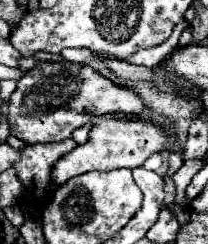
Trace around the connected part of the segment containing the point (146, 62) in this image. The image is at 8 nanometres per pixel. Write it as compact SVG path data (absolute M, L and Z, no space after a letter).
M187 21L178 23L171 36L164 43L154 48L140 49L128 58L119 58L116 55L102 51L95 51L95 53L104 58L121 59L131 64L153 67L178 47L180 34L188 25Z

